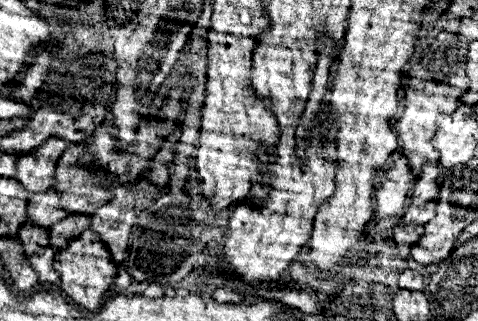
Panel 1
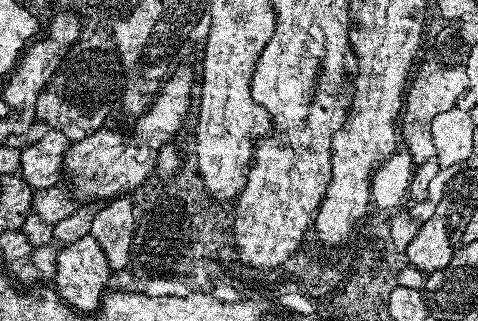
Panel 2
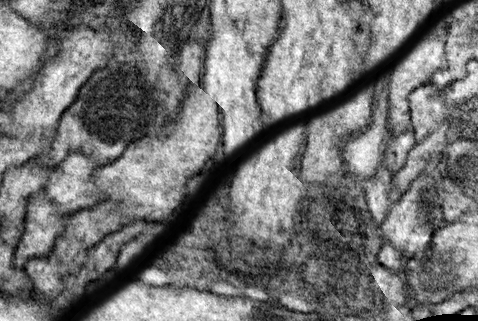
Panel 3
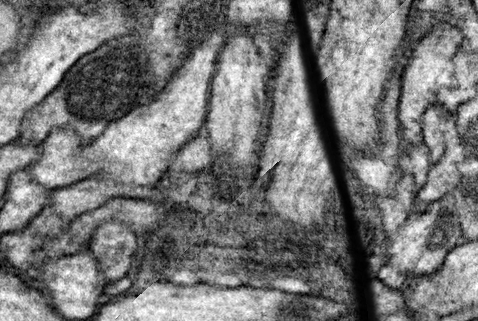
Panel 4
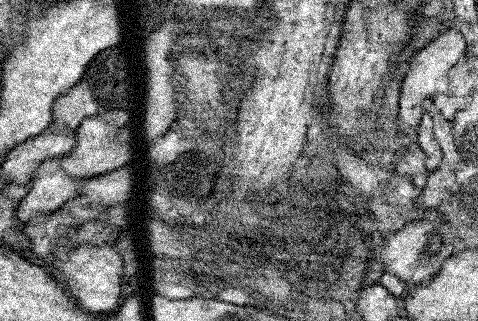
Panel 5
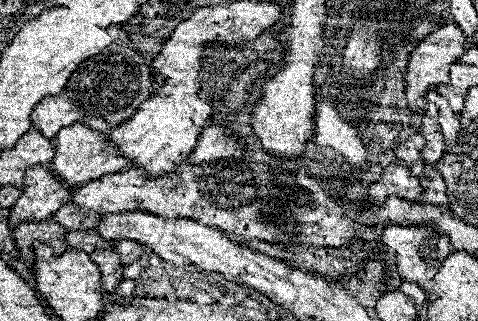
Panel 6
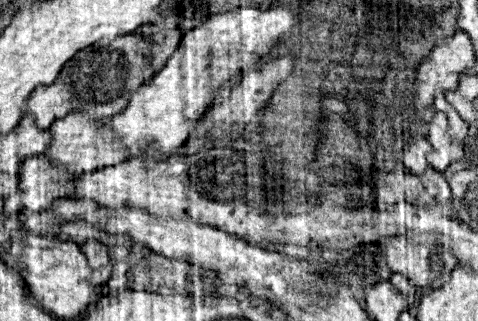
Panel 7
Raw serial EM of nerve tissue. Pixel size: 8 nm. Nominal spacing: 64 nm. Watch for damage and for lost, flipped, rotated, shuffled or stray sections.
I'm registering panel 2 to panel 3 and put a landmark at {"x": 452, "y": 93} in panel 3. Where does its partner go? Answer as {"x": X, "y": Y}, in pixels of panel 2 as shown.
{"x": 474, "y": 118}

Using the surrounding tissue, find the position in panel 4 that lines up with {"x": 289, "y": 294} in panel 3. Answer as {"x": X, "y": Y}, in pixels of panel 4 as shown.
{"x": 331, "y": 285}

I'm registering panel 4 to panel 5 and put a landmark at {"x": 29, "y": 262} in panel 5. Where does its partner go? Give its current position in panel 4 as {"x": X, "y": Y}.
{"x": 5, "y": 271}

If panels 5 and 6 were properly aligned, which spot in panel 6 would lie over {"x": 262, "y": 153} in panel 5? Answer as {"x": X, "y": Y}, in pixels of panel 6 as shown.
{"x": 277, "y": 143}

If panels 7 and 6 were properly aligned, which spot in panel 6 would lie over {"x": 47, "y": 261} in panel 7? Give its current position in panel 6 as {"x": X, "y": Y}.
{"x": 55, "y": 269}

